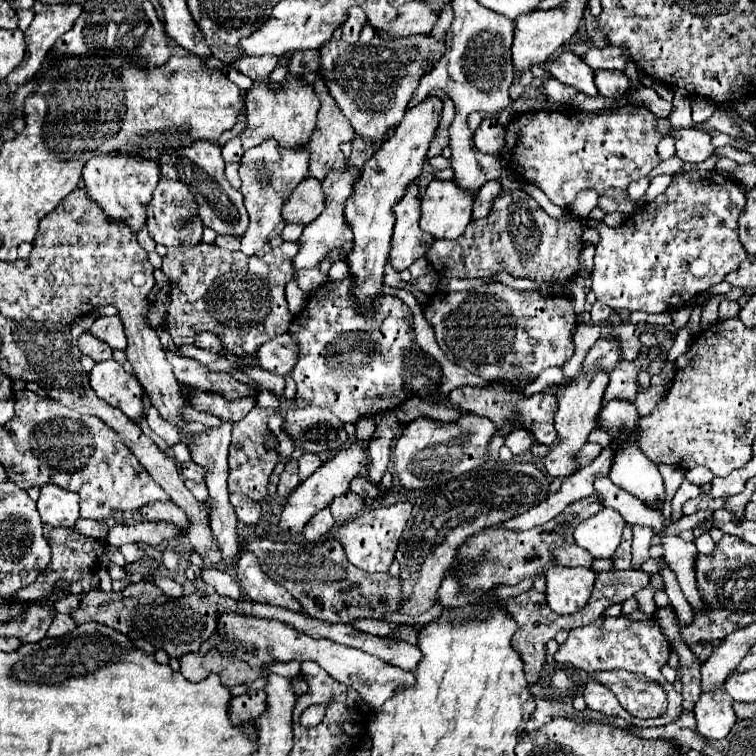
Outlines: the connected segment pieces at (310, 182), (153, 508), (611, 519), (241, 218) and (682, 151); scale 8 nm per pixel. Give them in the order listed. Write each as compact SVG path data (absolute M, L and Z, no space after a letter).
M307 177L295 187L289 201L283 207L283 219L287 223L303 223L309 225L325 205L325 193L321 189L321 181L315 181L315 177Z
M167 501L167 503L151 503L151 505L145 505L141 507L141 515L143 519L149 519L149 521L165 521L165 523L175 523L183 533L187 531L187 513L183 513L183 509L177 509L175 503Z
M601 509L593 517L585 519L575 529L575 543L587 549L595 559L613 557L615 549L621 543L625 521L615 509Z
M193 141L189 147L177 149L175 153L163 153L161 159L161 173L167 179L175 179L175 181L183 181L195 201L197 201L197 209L199 209L199 217L203 219L203 223L211 229L215 229L219 235L237 235L243 237L245 229L247 229L247 211L243 205L243 197L241 193L237 193L229 181L225 179L225 163L221 157L221 147L217 143L211 141Z
M659 119L657 129L663 135L673 135L675 137L675 149L677 157L689 163L701 163L707 157L713 155L713 145L709 133L697 131L697 129L673 129L669 119Z

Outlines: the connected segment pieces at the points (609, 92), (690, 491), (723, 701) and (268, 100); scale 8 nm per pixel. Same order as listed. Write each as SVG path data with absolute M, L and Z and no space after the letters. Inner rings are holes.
M599 69L595 73L595 85L601 95L613 97L615 93L625 93L631 87L631 79L617 69Z
M687 479L681 483L681 487L677 489L677 499L673 499L673 523L675 523L679 517L683 517L681 505L683 505L687 499L697 497L699 493L701 493L701 487L697 487L695 483L691 483L691 481L687 481Z
M717 689L713 693L701 695L701 699L695 703L695 719L697 719L697 731L705 739L723 739L731 731L733 723L737 721L731 697L725 689Z
M287 75L281 83L275 83L271 79L253 81L253 85L245 91L245 105L249 113L249 125L239 133L239 139L243 143L243 149L247 151L267 137L273 137L283 147L307 145L315 129L315 115L321 103L315 95L313 83L307 83L301 75ZM271 85L277 85L277 89L273 89Z

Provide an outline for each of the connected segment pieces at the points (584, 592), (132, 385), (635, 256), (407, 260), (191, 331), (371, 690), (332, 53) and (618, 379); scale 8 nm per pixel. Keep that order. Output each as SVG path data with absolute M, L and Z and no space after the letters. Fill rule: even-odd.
M553 565L545 571L547 579L547 605L551 611L557 615L573 615L577 613L585 603L587 603L593 590L596 573L591 569L583 567L563 567L563 565ZM581 577L589 577L589 589L581 589Z
M109 359L95 363L93 371L89 373L89 383L97 397L113 407L119 407L129 419L137 421L145 413L141 407L143 387L133 375L125 373L117 361Z
M703 169L675 173L665 193L627 217L621 227L611 229L603 221L593 223L593 227L599 231L599 243L591 273L591 289L601 303L613 309L663 313L685 307L693 297L703 295L711 285L721 283L725 275L735 271L747 257L737 233L737 217L741 215L743 207L745 193L727 175Z
M419 179L411 183L413 185L407 189L403 199L393 207L397 221L393 229L389 259L397 271L407 269L415 259L423 257L431 247L431 243L435 241L431 235L419 229L421 187L419 187Z
M283 241L281 247L271 249L265 257L247 257L241 251L227 251L215 243L177 245L175 253L163 257L163 273L171 281L171 305L167 313L167 329L177 347L193 343L199 331L211 331L223 341L227 355L255 353L263 343L271 341L279 333L287 333L291 325L291 313L285 301L285 285L293 279L293 257L299 253L299 241Z
M223 613L219 615L219 633L225 635L225 641L219 643L217 649L233 651L241 661L253 667L271 663L271 661L315 661L335 681L345 683L347 687L359 691L363 701L367 701L375 709L379 709L389 697L393 697L399 685L413 685L415 681L411 673L399 667L387 665L379 657L367 655L347 645L339 645L329 639L313 639L309 635L295 631L291 625L275 621L275 619L259 619L259 617L247 617L247 615L237 615L237 613Z
M431 33L419 37L403 37L403 41L385 41L381 37L373 37L367 45L361 43L345 43L345 41L327 41L321 51L321 67L323 79L337 101L339 109L345 117L349 117L353 129L369 139L367 145L379 147L387 133L397 127L403 119L405 109L425 75L425 67L435 67L439 57L443 57L445 41L435 39Z
M649 347L647 353L639 353L639 357L627 361L619 361L619 365L615 365L615 369L611 371L611 379L609 379L609 387L605 389L605 397L603 403L611 401L611 399L627 399L627 401L635 401L637 397L637 377L641 371L649 371L651 363L661 355L659 347Z

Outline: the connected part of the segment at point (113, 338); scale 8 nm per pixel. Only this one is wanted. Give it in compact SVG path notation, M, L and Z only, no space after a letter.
M119 315L97 319L91 325L89 333L99 337L99 339L103 339L103 341L107 341L111 345L111 349L125 349L127 347L127 337L125 337L123 323L121 323Z

